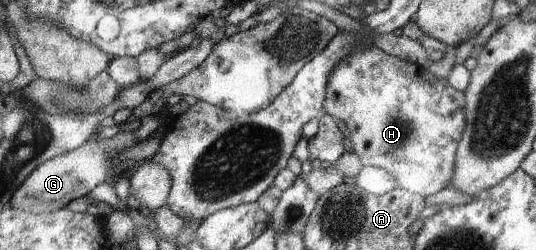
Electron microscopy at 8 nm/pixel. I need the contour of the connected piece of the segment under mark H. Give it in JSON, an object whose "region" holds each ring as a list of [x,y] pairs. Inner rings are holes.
{"region":[[[379,47],[356,50],[332,71],[327,87],[325,113],[342,120],[363,166],[391,171],[399,187],[426,197],[447,187],[455,174],[455,158],[467,129],[467,97],[446,81],[428,73],[421,65],[390,57]]]}

